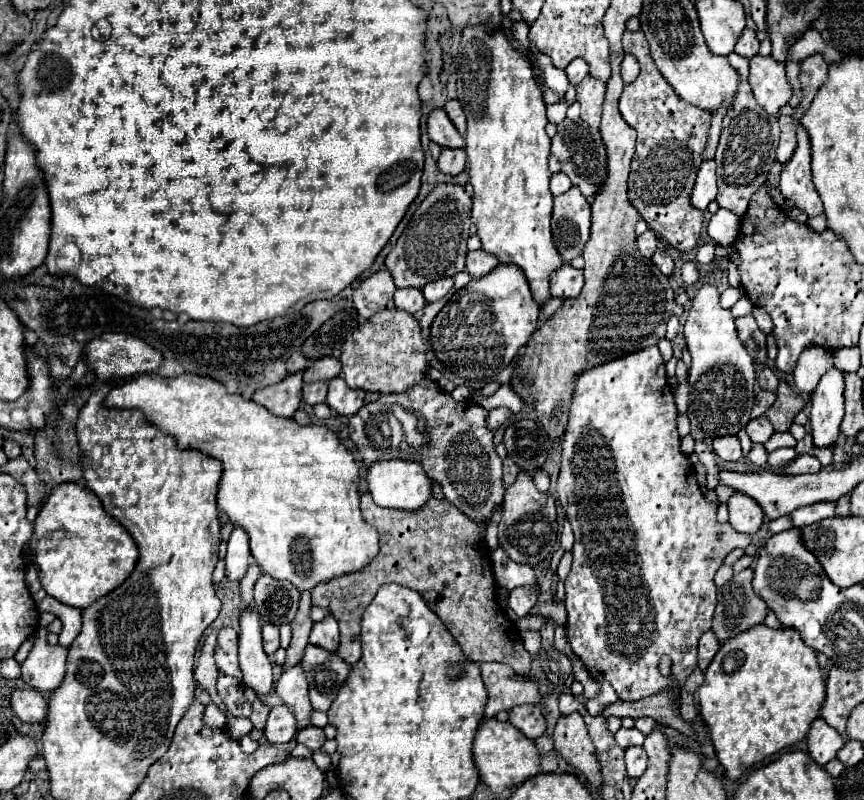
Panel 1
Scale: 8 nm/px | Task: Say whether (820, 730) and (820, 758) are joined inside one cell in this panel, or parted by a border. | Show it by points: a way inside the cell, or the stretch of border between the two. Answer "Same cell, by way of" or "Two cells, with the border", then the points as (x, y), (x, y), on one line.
Same cell, by way of (828, 736), (823, 759)

